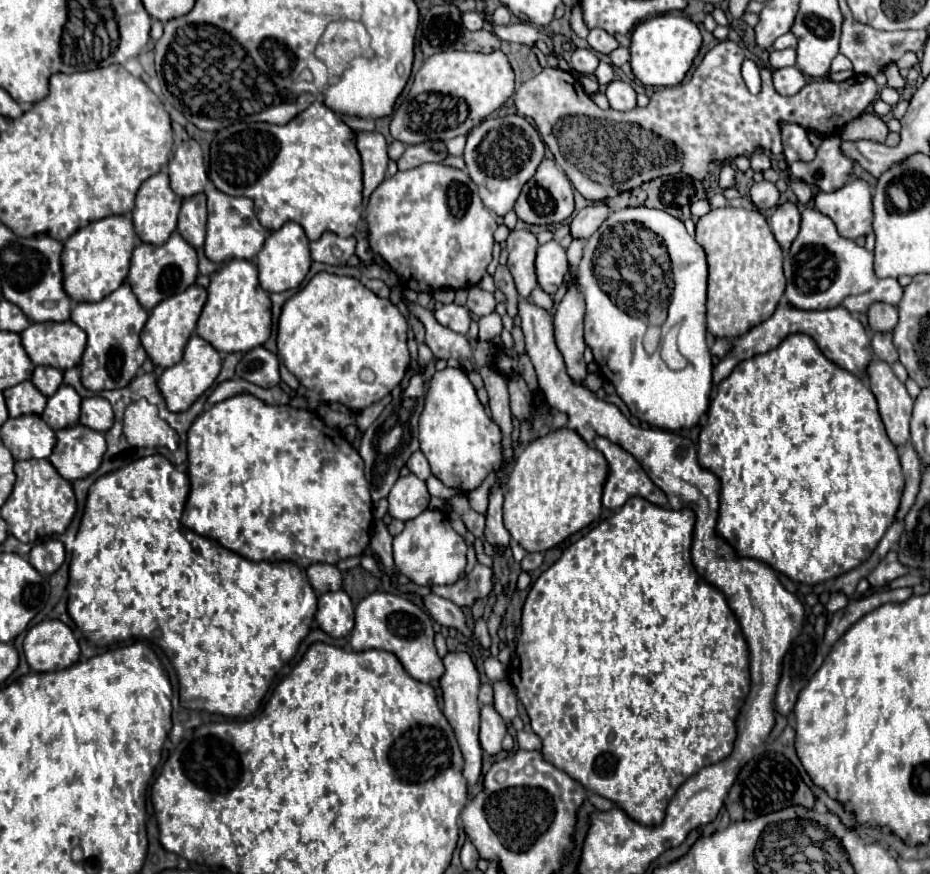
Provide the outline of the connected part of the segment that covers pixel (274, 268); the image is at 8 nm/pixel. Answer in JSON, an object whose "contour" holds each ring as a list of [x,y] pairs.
{"contour":[[[285,223],[281,229],[273,231],[267,239],[263,249],[257,255],[257,271],[259,271],[259,283],[269,293],[281,293],[287,289],[295,289],[303,283],[307,271],[311,265],[309,255],[309,239],[297,223]]]}

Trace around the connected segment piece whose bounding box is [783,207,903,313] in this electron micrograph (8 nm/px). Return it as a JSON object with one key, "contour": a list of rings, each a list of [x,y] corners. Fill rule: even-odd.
{"contour":[[[805,207],[801,215],[801,231],[793,245],[789,247],[789,253],[785,255],[783,269],[787,279],[785,297],[787,301],[797,309],[833,309],[833,307],[847,307],[851,313],[865,313],[873,303],[883,301],[889,305],[897,305],[901,301],[903,289],[897,279],[879,279],[873,271],[873,253],[869,253],[865,247],[859,247],[853,239],[845,239],[837,233],[835,223],[823,215],[821,211],[813,207]],[[865,293],[865,299],[845,299],[849,295],[861,295]]]}

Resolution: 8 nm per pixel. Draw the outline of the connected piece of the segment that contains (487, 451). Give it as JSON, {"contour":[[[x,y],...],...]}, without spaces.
{"contour":[[[461,367],[435,371],[425,385],[425,407],[419,417],[421,451],[437,479],[441,479],[447,487],[471,493],[491,471],[499,467],[499,463],[503,463],[503,451],[499,451],[499,427],[495,427],[495,421],[485,413],[475,387]]]}

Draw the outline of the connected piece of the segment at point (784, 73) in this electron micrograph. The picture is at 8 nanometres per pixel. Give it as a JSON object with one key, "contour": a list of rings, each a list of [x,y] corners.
{"contour":[[[781,67],[773,71],[773,85],[781,95],[795,95],[807,85],[807,79],[797,67]]]}

